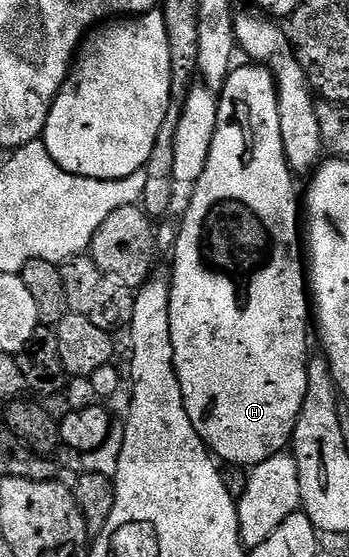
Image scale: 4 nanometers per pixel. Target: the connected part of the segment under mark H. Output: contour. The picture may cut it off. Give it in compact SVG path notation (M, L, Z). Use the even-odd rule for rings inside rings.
M245 63L245 66L234 68L230 73L228 83L225 88L220 90L219 104L217 107L217 130L215 131L215 139L211 145L209 152L209 162L203 171L203 175L199 175L197 184L192 186L189 197L189 206L185 209L185 218L181 221L181 230L177 233L177 246L173 249L173 273L171 272L171 295L170 295L170 319L171 319L171 337L173 343L173 354L175 355L175 367L179 375L179 385L183 391L183 399L185 400L185 410L191 419L191 423L195 427L195 431L200 437L205 440L209 447L210 453L214 458L220 459L222 462L230 461L233 465L246 465L252 467L263 463L267 459L271 459L275 454L282 452L293 440L293 429L297 426L297 417L301 414L303 401L307 395L307 385L309 383L309 363L311 360L311 352L309 353L309 325L311 329L311 297L307 292L307 265L303 260L303 233L297 230L297 189L293 186L295 174L289 167L289 161L285 157L285 148L283 147L283 135L281 134L281 112L279 111L279 99L277 98L277 83L273 76L273 70L260 63Z

